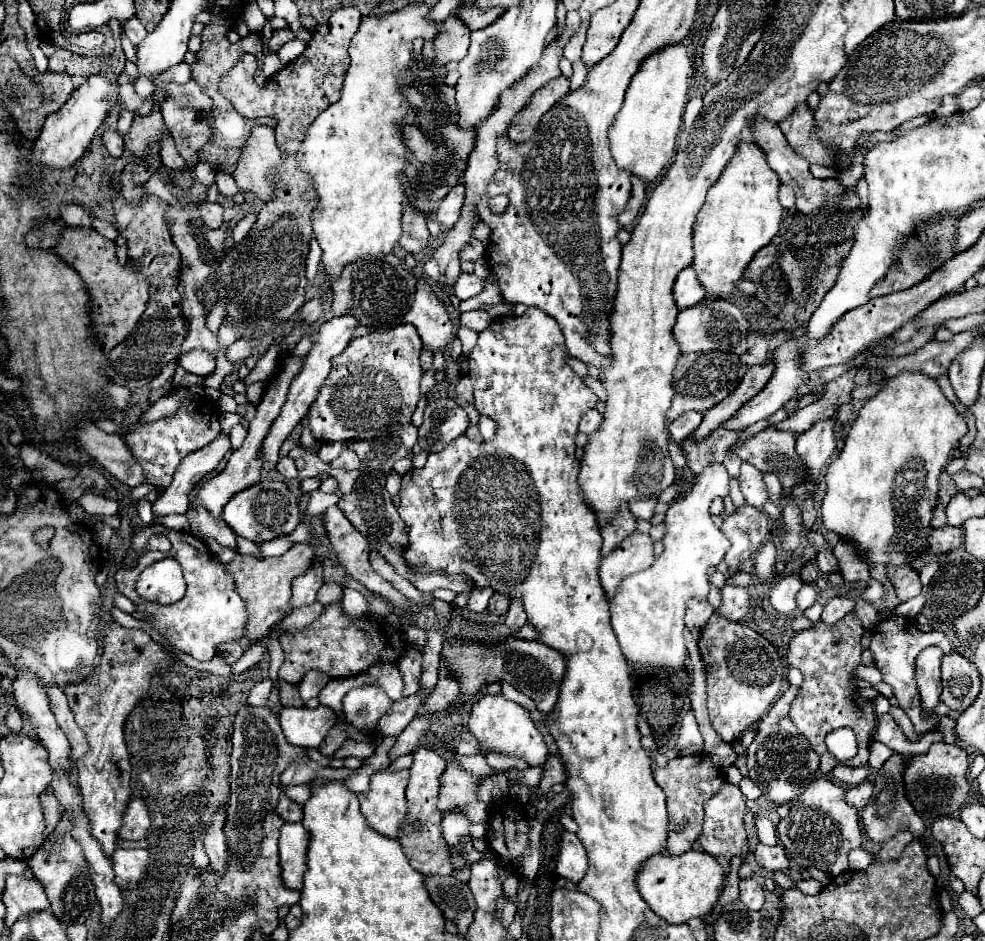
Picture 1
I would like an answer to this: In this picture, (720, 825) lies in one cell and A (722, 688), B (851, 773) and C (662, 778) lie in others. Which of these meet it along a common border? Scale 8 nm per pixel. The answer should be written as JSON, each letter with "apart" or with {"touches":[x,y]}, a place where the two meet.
{"A":"apart","B":"apart","C":{"touches":[703,810]}}

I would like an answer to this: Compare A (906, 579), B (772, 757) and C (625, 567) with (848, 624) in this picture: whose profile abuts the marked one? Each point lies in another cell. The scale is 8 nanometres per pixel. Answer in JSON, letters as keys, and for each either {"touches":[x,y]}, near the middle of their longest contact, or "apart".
{"A":"apart","B":{"touches":[803,734]},"C":"apart"}

